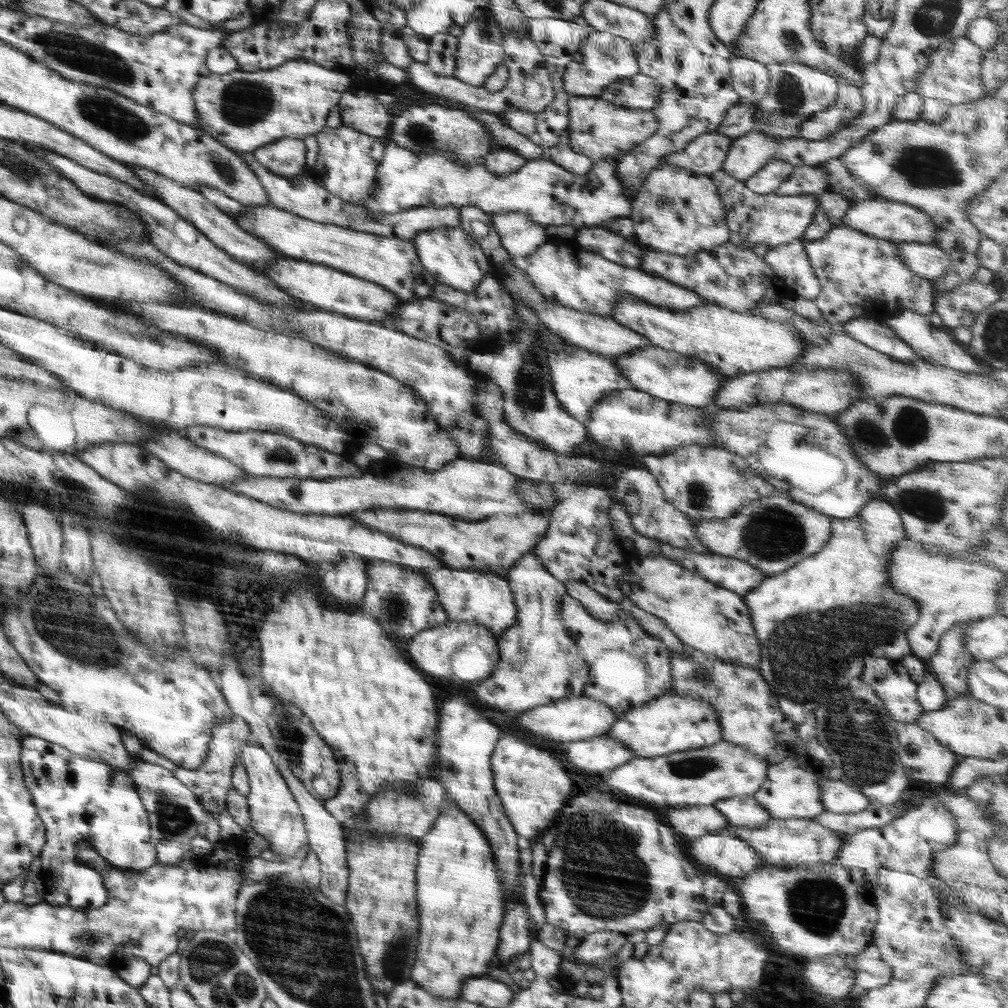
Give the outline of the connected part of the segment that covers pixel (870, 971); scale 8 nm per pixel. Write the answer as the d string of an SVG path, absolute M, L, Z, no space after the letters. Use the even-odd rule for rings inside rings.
M863 954L852 955L848 965L856 973L856 992L858 996L866 994L870 989L886 986L892 980L892 967L888 966L881 958L872 959Z

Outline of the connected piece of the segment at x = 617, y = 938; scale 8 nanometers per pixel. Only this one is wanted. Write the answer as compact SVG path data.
M598 930L587 933L574 950L574 963L583 963L588 966L591 961L606 960L618 953L627 941L627 935L614 930Z

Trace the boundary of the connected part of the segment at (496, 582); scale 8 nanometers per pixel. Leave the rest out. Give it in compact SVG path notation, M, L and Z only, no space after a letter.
M448 566L422 568L421 572L436 589L440 606L444 607L448 621L476 621L490 629L496 637L516 624L518 609L506 579L484 570L450 569Z

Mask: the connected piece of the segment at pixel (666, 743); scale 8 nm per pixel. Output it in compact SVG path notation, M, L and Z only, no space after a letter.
M677 689L646 704L626 711L606 736L624 742L636 758L654 758L712 746L722 741L722 726L714 705L698 699L677 694Z

